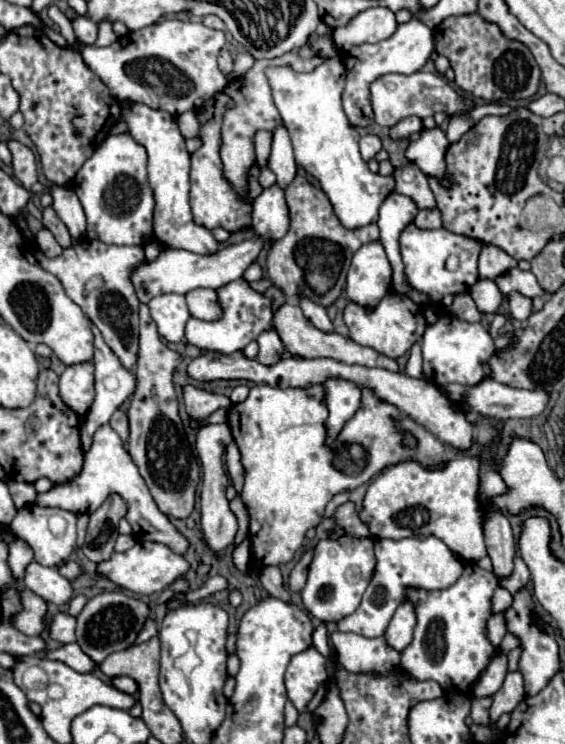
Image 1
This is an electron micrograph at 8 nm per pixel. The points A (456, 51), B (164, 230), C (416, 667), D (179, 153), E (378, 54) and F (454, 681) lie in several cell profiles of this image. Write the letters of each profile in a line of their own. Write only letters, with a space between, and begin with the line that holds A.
A
B D
C F
E

